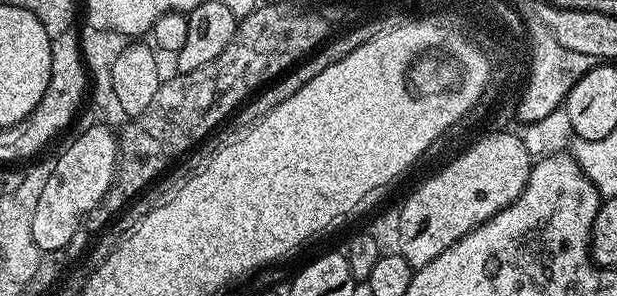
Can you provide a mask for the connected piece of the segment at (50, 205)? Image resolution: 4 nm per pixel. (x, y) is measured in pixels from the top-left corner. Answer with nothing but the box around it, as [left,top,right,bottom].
[31,124,119,252]

